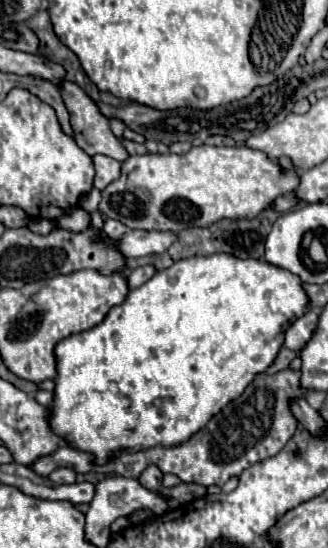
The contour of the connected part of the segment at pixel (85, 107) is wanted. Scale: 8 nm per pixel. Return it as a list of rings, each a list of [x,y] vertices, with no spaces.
[[[67,79],[57,83],[61,97],[69,109],[71,125],[77,145],[89,155],[107,155],[117,161],[127,161],[129,153],[123,143],[111,133],[109,121],[97,111],[95,103],[83,93],[83,89]]]

